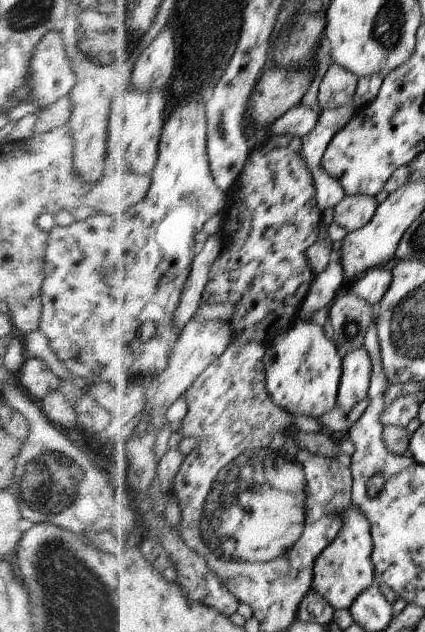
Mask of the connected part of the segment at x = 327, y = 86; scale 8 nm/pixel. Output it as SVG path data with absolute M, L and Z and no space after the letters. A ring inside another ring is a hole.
M333 62L320 86L320 105L324 110L352 105L359 79L355 72Z

